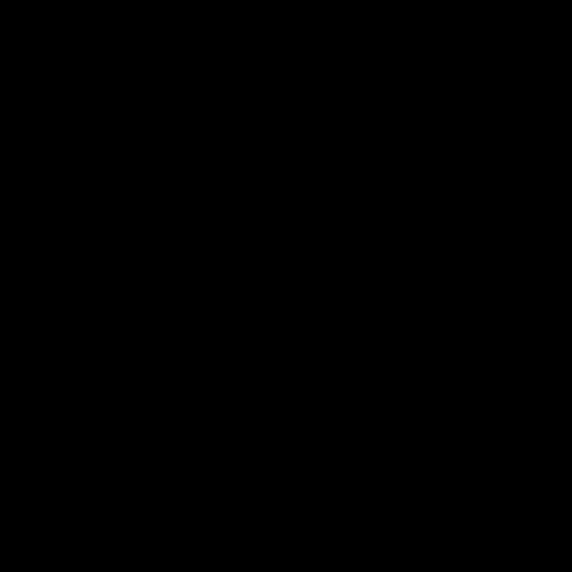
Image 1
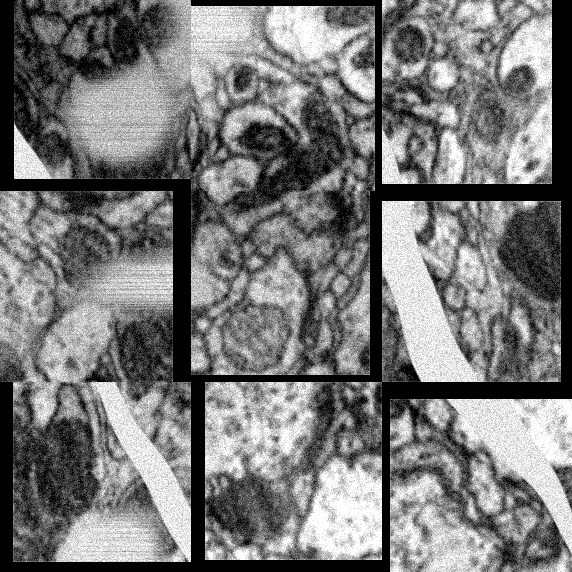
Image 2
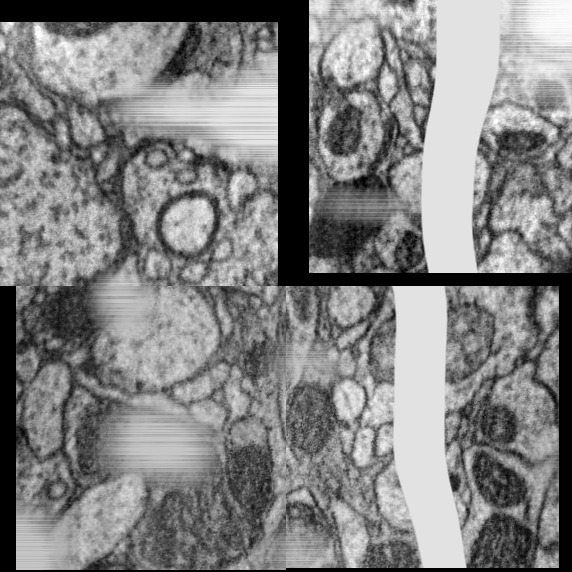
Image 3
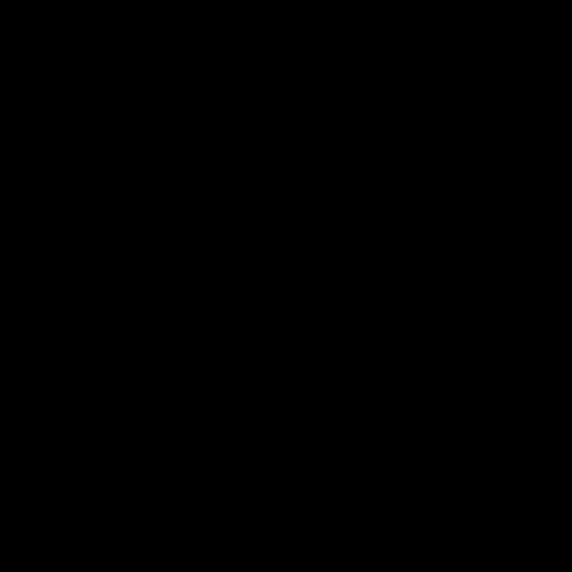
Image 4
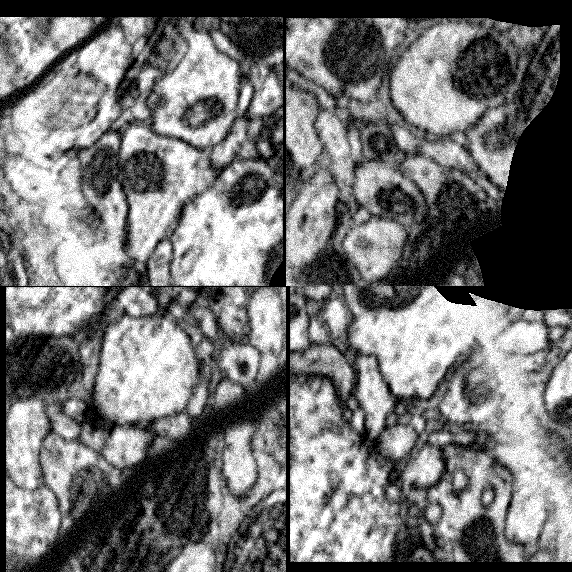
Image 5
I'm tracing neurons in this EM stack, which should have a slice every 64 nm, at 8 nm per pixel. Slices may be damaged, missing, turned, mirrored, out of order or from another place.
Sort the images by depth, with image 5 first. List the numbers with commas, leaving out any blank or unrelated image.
5, 2, 3

